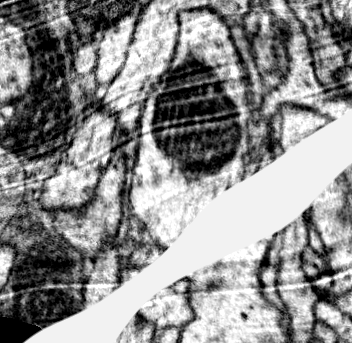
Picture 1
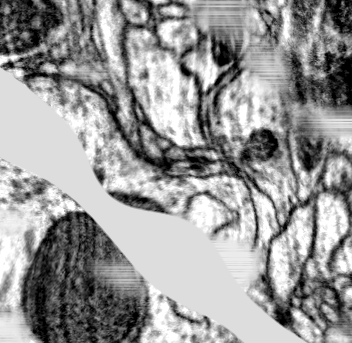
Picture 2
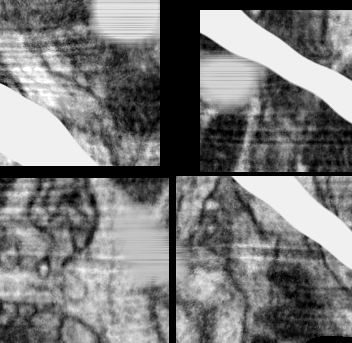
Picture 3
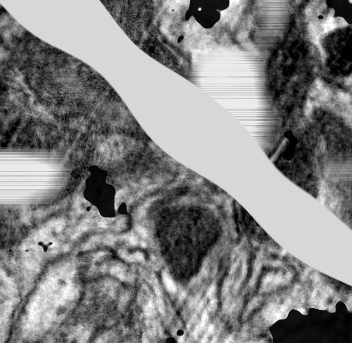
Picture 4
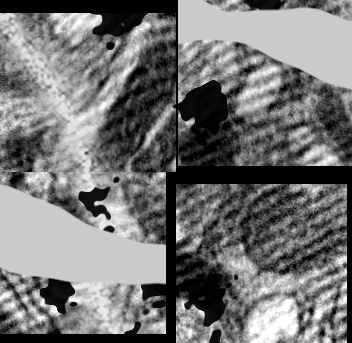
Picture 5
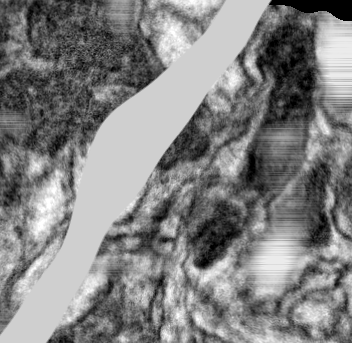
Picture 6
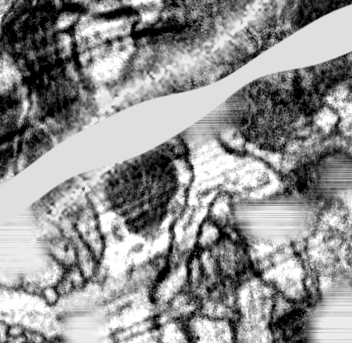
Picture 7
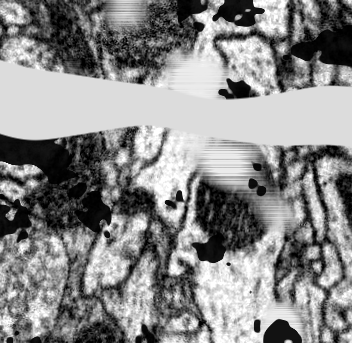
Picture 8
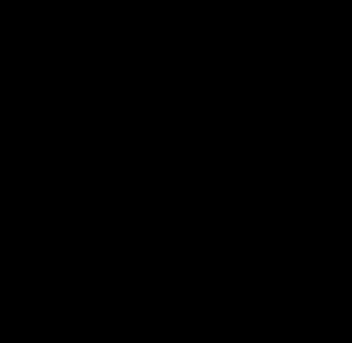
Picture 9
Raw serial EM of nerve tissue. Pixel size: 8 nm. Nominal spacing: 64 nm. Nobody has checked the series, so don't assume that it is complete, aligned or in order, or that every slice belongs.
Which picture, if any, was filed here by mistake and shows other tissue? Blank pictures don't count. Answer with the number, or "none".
2

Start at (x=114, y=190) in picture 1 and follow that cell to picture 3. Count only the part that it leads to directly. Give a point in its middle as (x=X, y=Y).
(x=252, y=252)

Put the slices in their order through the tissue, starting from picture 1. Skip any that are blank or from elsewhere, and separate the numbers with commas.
1, 8, 3, 7, 4, 6, 5

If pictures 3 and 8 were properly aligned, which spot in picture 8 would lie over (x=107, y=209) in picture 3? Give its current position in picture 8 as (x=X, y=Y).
(x=262, y=273)

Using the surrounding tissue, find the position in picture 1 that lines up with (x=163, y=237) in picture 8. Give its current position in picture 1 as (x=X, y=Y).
(x=121, y=172)

